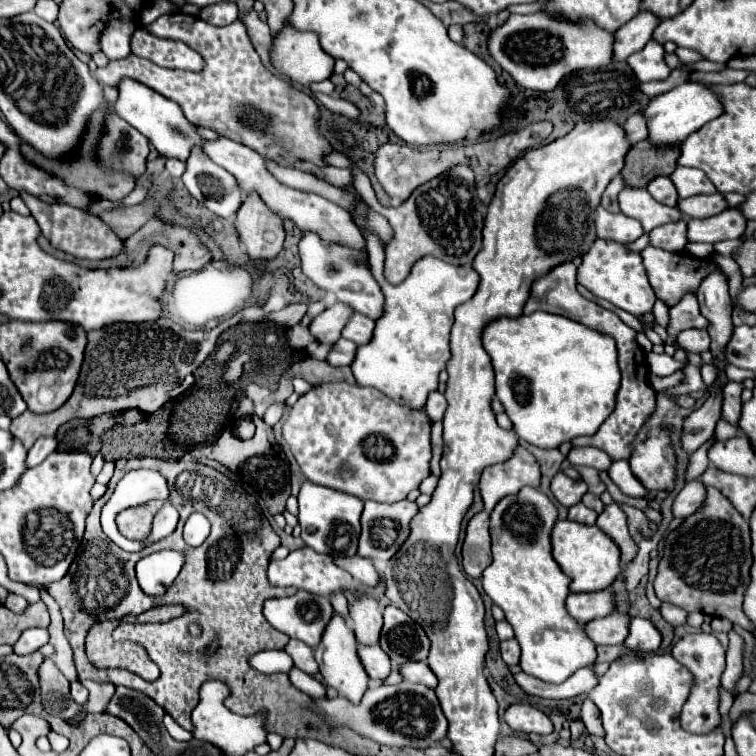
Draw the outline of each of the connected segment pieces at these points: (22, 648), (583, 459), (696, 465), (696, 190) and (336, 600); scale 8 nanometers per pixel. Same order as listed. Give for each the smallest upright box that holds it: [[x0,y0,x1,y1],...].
[[13,629,49,655],[567,447,613,471],[687,437,715,481],[671,167,715,199],[331,593,349,621]]

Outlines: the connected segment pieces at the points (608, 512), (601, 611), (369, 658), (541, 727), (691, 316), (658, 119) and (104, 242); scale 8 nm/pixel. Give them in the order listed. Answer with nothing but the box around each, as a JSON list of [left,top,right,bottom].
[[597,503,637,567],[567,589,613,623],[359,645,391,681],[505,705,553,735],[667,295,709,343],[643,83,723,145],[19,191,123,259]]

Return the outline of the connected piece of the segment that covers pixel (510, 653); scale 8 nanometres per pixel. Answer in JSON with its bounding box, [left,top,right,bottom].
[501,639,521,665]

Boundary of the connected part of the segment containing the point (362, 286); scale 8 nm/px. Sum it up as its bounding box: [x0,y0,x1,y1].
[299,233,383,321]

